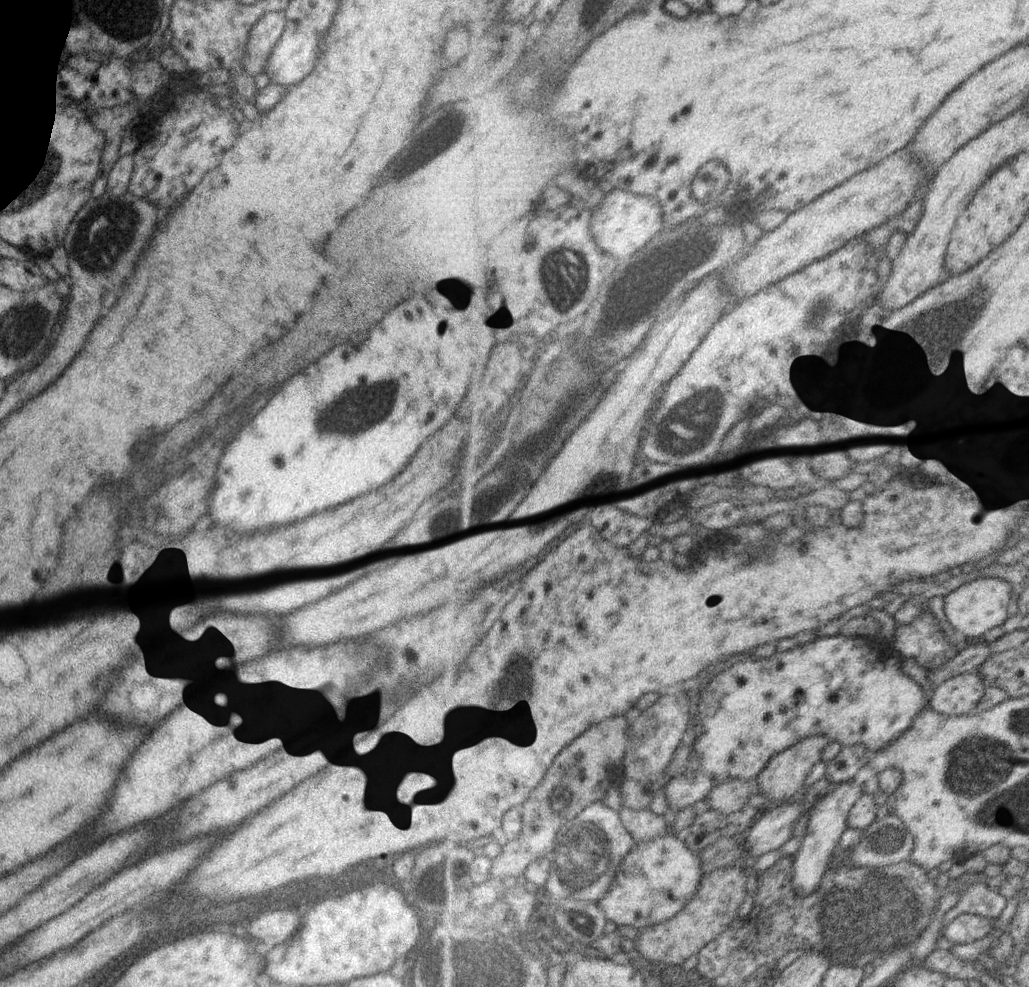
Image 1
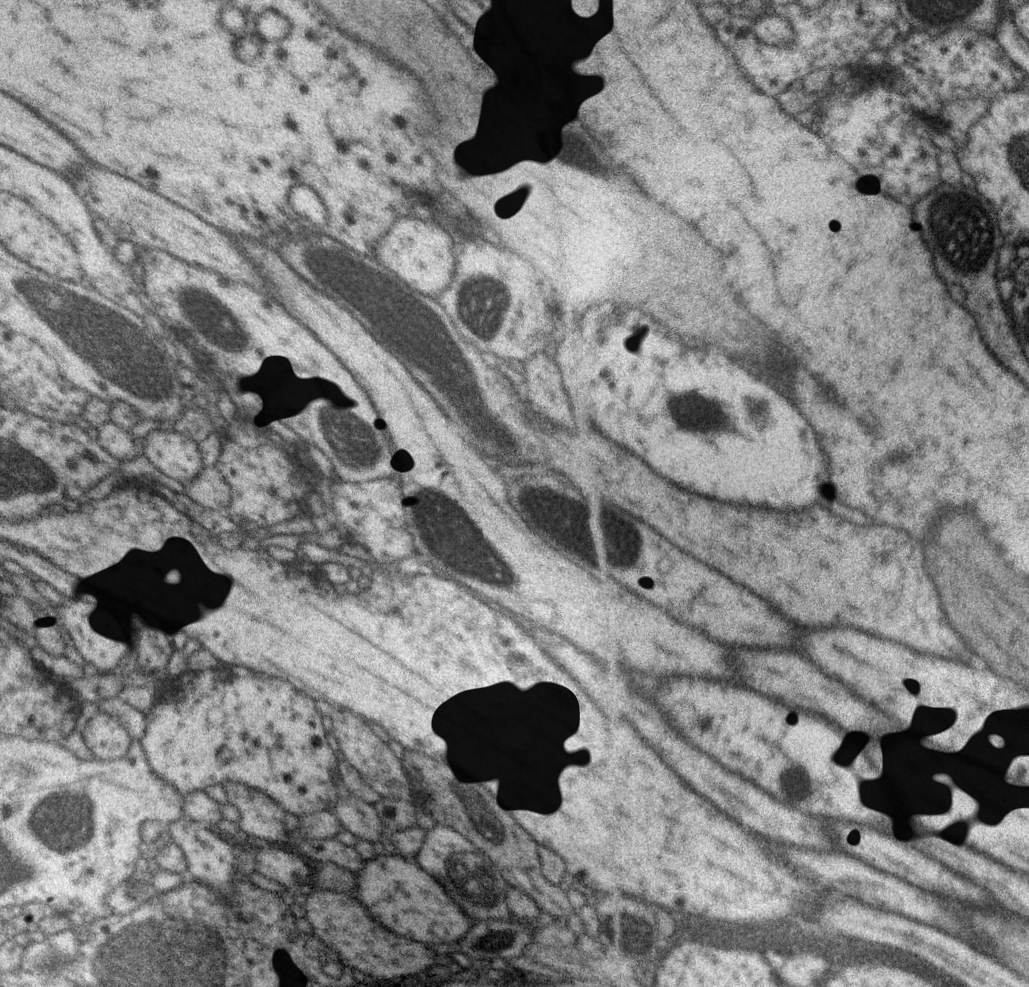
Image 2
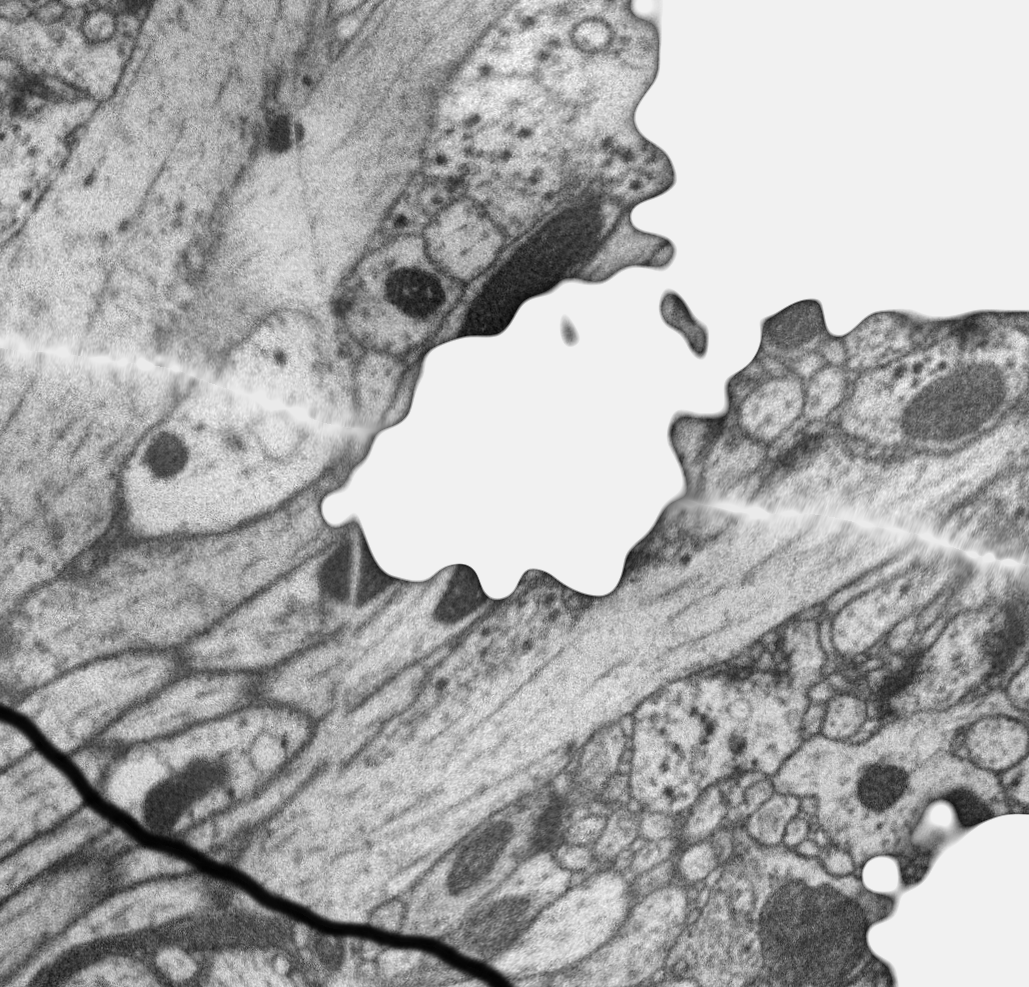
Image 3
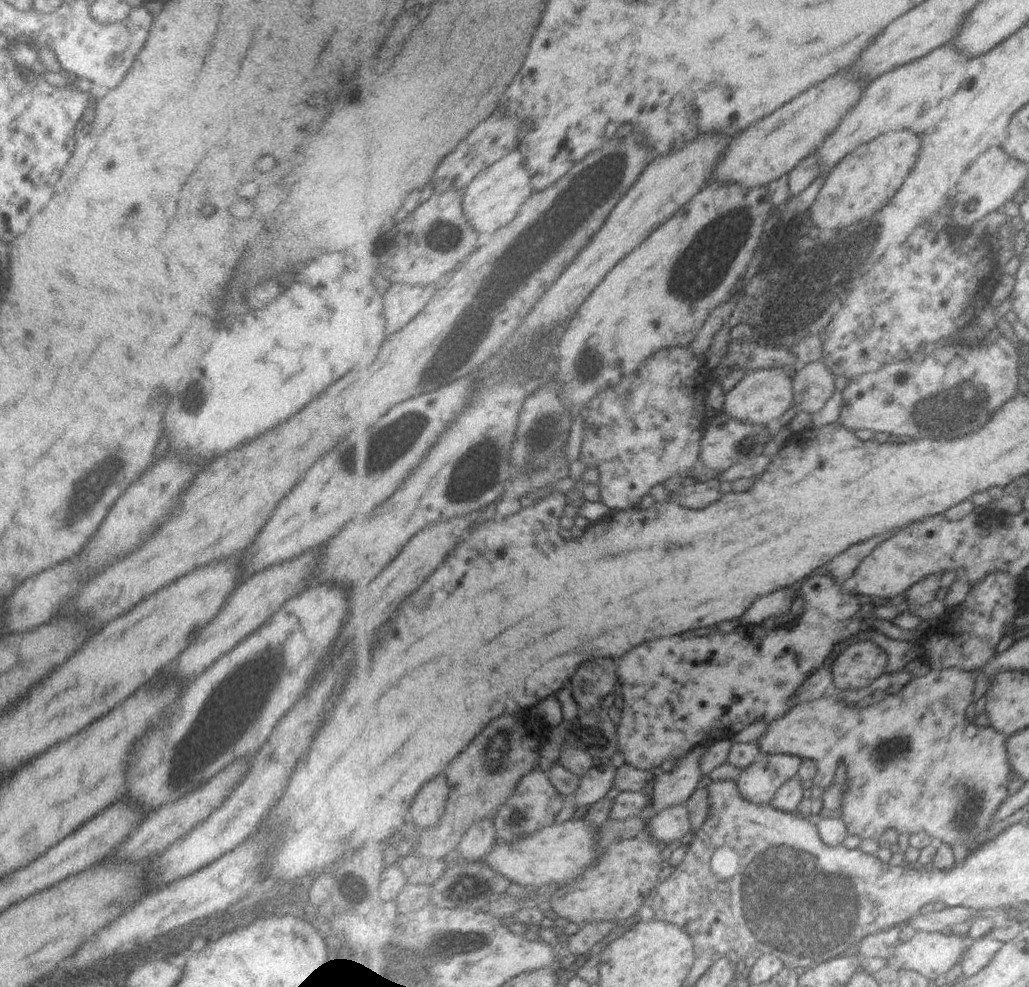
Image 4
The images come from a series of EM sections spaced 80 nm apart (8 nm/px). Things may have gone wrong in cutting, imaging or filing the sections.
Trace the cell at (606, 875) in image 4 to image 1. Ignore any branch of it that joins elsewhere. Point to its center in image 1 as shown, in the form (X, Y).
(715, 908)

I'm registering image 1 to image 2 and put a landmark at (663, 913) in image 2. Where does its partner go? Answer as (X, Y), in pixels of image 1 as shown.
(404, 852)

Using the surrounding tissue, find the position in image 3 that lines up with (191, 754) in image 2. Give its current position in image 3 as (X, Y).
(767, 742)

